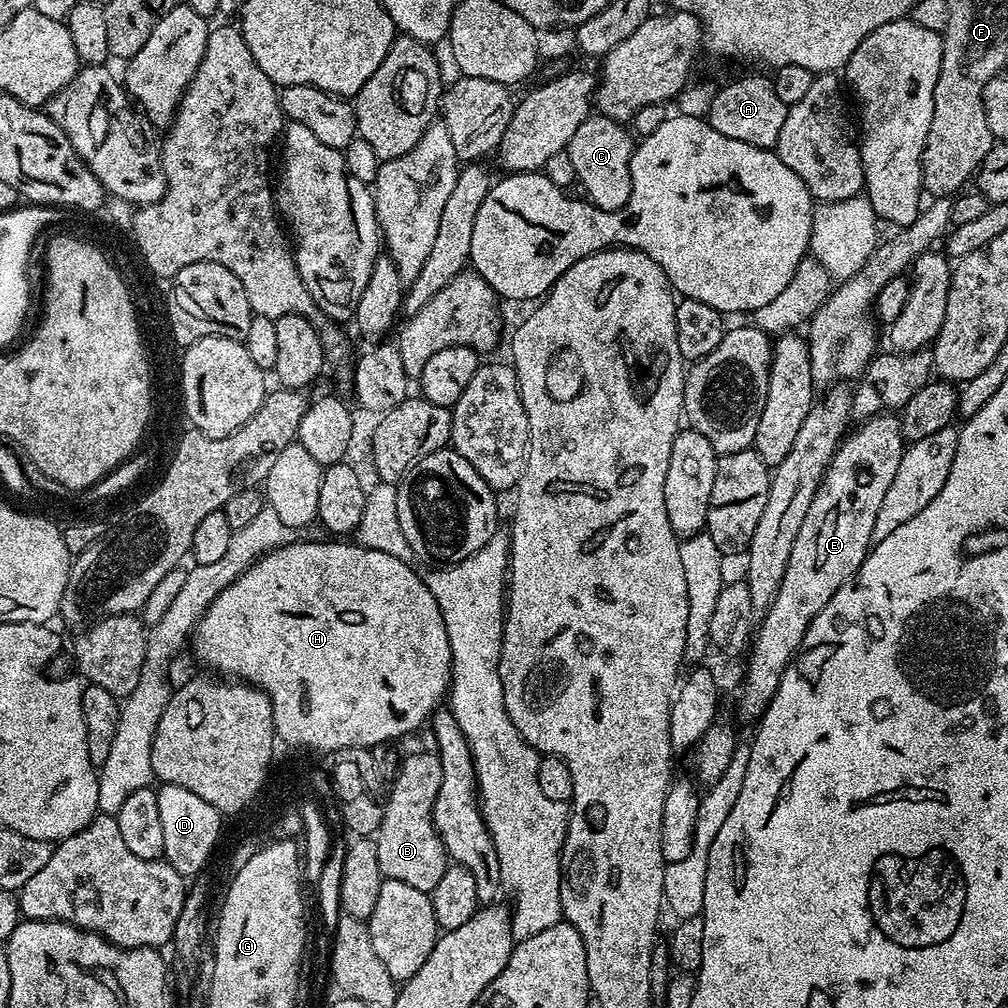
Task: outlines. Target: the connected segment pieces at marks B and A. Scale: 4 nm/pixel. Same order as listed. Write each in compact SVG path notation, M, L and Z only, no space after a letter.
M416 752L401 759L400 772L390 785L392 793L389 791L383 801L384 813L374 839L378 866L385 878L406 882L414 890L431 894L448 868L450 857L432 825L434 798L438 798L438 786L442 786L442 766L439 756L428 752Z
M767 75L744 76L741 80L730 81L725 88L717 87L713 91L706 119L718 134L726 134L726 138L738 138L738 142L772 150L778 142L778 134L782 134L782 122L786 122L787 113L788 105L778 98Z

